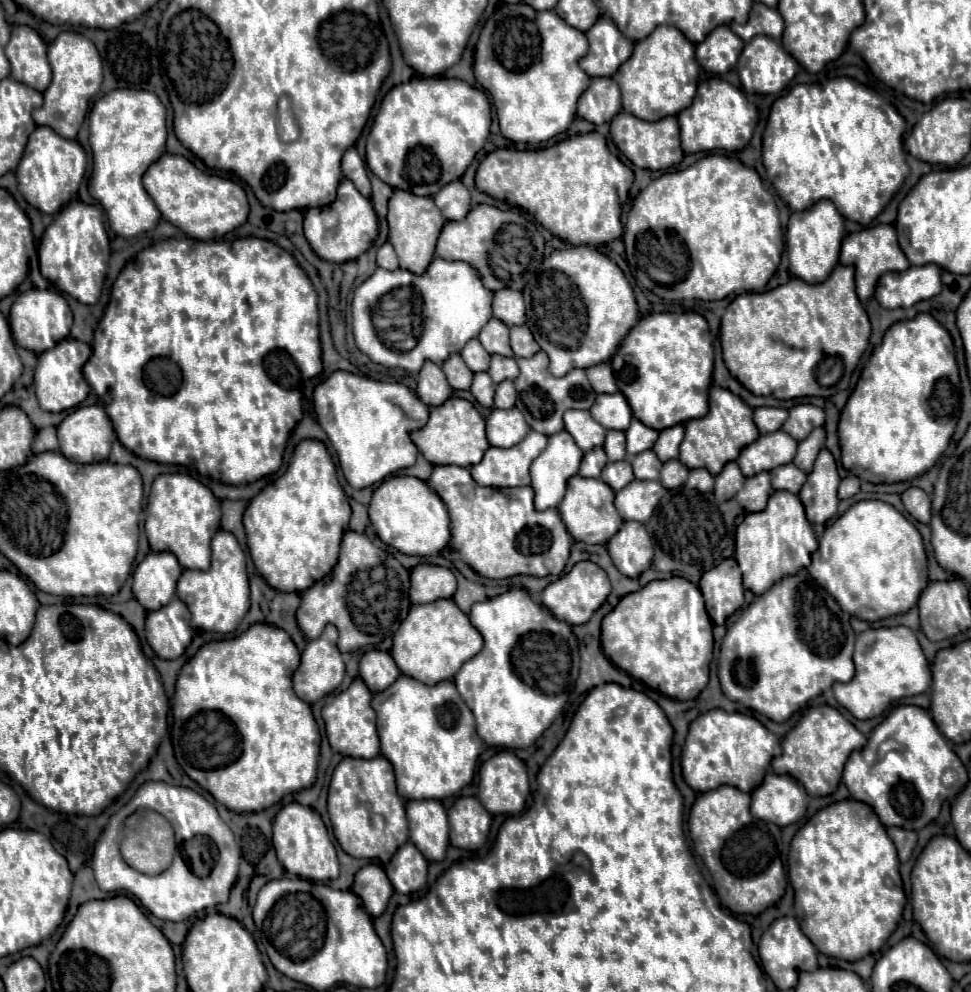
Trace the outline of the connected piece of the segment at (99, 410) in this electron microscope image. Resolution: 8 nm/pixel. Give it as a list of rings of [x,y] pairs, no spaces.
[[[89,405],[89,407],[75,409],[61,421],[61,425],[57,427],[57,439],[61,445],[61,453],[73,463],[97,463],[109,457],[115,431],[105,409],[101,405]]]

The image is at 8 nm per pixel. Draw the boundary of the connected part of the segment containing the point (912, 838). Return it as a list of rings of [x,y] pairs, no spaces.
[[[889,827],[887,835],[891,835],[891,841],[895,843],[895,847],[899,851],[899,861],[905,863],[913,855],[913,849],[915,849],[915,843],[917,843],[917,833],[905,831],[901,827]]]

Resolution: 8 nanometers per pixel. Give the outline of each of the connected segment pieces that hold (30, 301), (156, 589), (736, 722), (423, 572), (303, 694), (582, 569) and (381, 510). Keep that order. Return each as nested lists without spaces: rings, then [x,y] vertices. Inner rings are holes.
[[[29,289],[29,291],[21,293],[15,299],[15,303],[11,305],[11,313],[9,313],[11,333],[17,341],[17,345],[21,345],[33,353],[43,353],[51,347],[55,347],[55,343],[59,343],[61,339],[65,339],[69,335],[71,321],[73,321],[71,309],[67,305],[65,297],[55,289]]]
[[[151,551],[133,571],[133,595],[147,611],[159,609],[175,597],[181,571],[173,553]]]
[[[723,709],[707,711],[689,725],[683,747],[683,777],[693,791],[711,791],[719,785],[733,785],[751,793],[767,773],[771,759],[781,753],[779,737],[775,737],[755,717],[743,713],[727,713]]]
[[[417,565],[411,569],[411,603],[431,603],[435,599],[453,597],[455,589],[455,575],[445,567]]]
[[[327,625],[321,637],[309,641],[301,653],[301,665],[293,675],[293,689],[303,701],[315,703],[335,691],[343,675],[345,663],[337,649],[337,629],[335,625]]]
[[[579,561],[569,573],[559,577],[557,581],[549,583],[541,593],[541,603],[561,621],[567,621],[569,625],[581,625],[591,619],[595,609],[603,605],[611,591],[611,583],[607,579],[607,573],[591,561]]]
[[[397,475],[385,479],[373,493],[369,503],[369,519],[379,539],[405,555],[437,555],[451,539],[449,535],[449,515],[445,503],[431,491],[431,487],[407,475]]]

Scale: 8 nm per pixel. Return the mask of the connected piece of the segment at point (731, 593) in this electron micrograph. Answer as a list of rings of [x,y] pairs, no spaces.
[[[723,559],[711,571],[705,571],[699,589],[705,597],[705,607],[715,625],[723,625],[743,605],[741,571],[735,559]]]

